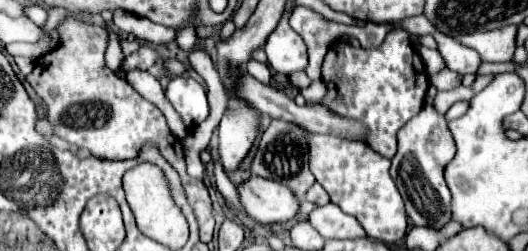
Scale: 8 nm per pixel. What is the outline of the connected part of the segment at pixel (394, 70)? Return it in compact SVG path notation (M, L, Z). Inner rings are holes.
M402 29L390 31L378 47L354 47L340 37L324 57L322 83L326 85L326 95L320 103L338 117L364 123L366 133L362 141L388 159L396 153L396 133L420 113L428 91L422 59Z

